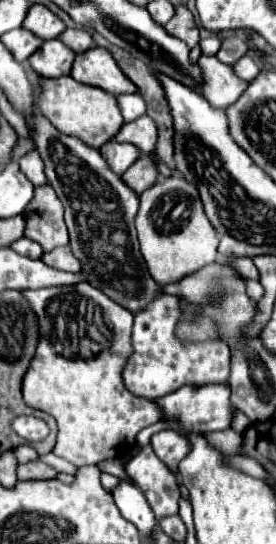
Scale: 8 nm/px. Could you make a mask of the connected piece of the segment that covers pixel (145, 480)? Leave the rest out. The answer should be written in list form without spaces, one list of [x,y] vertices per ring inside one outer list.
[[[150,445],[142,447],[142,451],[132,457],[124,465],[128,477],[140,487],[148,505],[154,511],[154,517],[160,521],[162,517],[178,513],[180,489],[176,475],[156,459]]]

